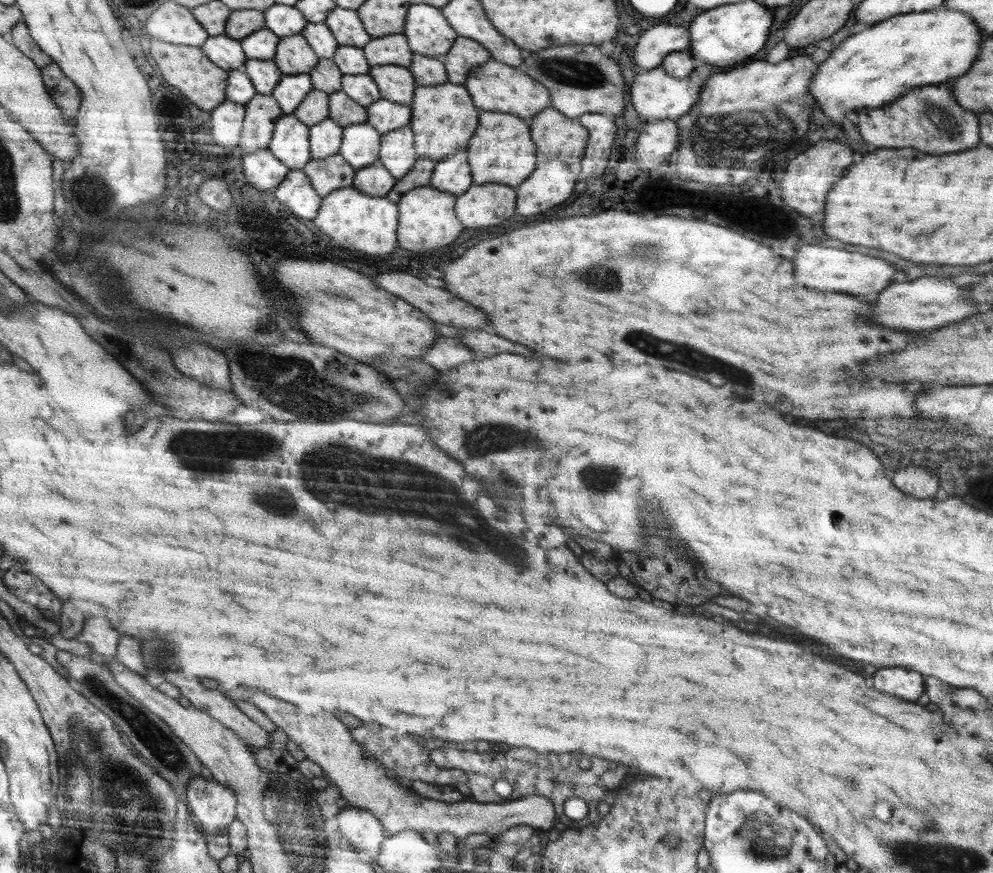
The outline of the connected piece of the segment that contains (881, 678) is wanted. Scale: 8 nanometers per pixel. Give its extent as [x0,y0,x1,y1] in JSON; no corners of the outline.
[872,668,924,700]

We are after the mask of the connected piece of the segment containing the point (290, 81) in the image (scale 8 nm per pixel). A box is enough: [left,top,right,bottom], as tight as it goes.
[272,73,313,115]

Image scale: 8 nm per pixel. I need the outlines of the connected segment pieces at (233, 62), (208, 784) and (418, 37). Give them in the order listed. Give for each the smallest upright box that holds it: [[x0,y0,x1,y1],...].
[[200,34,248,71],[187,776,238,836],[403,3,458,59]]

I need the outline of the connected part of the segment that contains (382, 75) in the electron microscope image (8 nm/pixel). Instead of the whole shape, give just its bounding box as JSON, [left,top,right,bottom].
[368,65,417,106]

